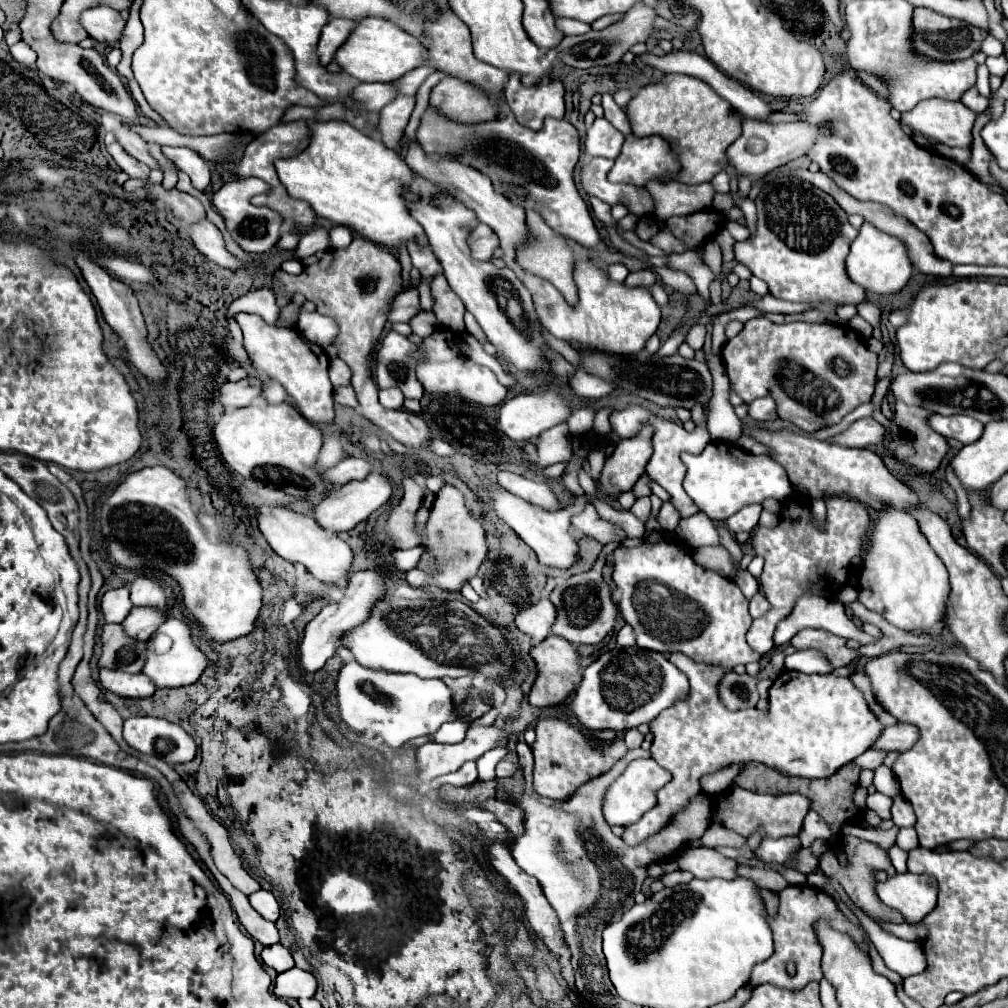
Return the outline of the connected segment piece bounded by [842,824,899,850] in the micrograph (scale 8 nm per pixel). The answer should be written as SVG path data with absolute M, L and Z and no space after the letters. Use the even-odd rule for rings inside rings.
M848 824L848 828L842 826L842 836L852 834L852 836L856 836L860 840L873 842L885 850L895 843L898 832L899 828L895 825L888 830L860 828L860 826L854 826L854 824Z

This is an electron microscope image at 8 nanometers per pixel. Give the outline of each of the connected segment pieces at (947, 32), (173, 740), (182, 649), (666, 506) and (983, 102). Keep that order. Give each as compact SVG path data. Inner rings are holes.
M914 8L912 30L914 30L912 32L914 52L922 58L938 60L938 62L958 62L958 60L970 58L980 48L980 40L986 36L984 28L976 28L958 18L946 18L938 12L926 10L926 8Z
M134 716L124 722L124 740L140 754L160 756L166 764L184 764L196 756L196 742L178 724L164 718Z
M168 618L146 642L146 662L142 666L142 674L146 674L156 688L180 688L194 684L208 664L210 660L198 650L192 640L190 626L182 620Z
M664 502L662 508L660 508L660 512L658 512L658 522L660 522L660 526L664 530L672 532L676 528L676 524L680 522L680 514L676 512L676 508L670 502Z
M974 86L962 96L962 102L964 102L966 106L972 106L974 112L978 112L978 114L982 114L982 112L988 108L988 98L984 98Z

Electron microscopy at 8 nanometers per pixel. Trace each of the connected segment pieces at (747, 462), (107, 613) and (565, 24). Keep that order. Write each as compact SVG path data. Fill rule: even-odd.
M710 442L698 456L682 454L682 462L688 468L684 478L684 492L710 520L726 520L738 508L746 504L760 504L766 498L782 502L792 496L792 486L782 466L774 464L770 456L746 454L746 450L738 450L734 444Z
M122 586L122 588L116 588L116 590L108 590L102 600L100 600L100 612L104 616L104 622L110 624L120 624L126 614L130 612L130 592L128 592L128 586Z
M555 17L557 28L564 35L581 35L589 32L591 25L570 18Z

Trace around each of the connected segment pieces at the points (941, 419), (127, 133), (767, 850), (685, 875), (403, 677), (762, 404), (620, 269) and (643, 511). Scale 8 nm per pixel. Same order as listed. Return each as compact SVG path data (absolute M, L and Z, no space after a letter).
M934 414L930 416L930 426L940 432L946 438L956 438L962 444L970 444L978 440L984 432L984 426L976 418L966 418L966 416L942 416Z
M120 126L120 128L114 130L114 136L116 136L116 142L118 142L130 156L134 156L136 160L148 164L150 168L158 168L158 164L156 164L156 162L150 158L150 154L148 154L148 144L146 144L134 130L130 130L130 128L126 128L126 126Z
M762 838L756 856L760 856L762 860L768 860L768 862L784 864L798 848L800 848L798 838L778 838L778 840Z
M676 870L676 872L670 872L670 874L662 874L660 880L664 882L664 886L676 886L676 884L682 884L682 882L690 882L692 880L692 874L690 872L684 872L684 870Z
M344 662L338 678L338 708L342 722L356 734L372 732L390 748L402 746L406 740L436 732L444 722L450 720L474 720L490 710L480 700L480 692L470 688L470 698L458 714L452 714L450 688L442 680L424 680L416 674L398 674L386 670L364 668L358 662Z
M758 398L748 404L748 416L752 420L776 420L774 414L774 400L772 398Z
M615 263L608 266L607 273L611 280L623 282L630 272L623 264Z
M638 498L638 500L634 502L634 506L630 508L630 512L632 512L642 524L646 524L646 522L650 520L650 498Z

